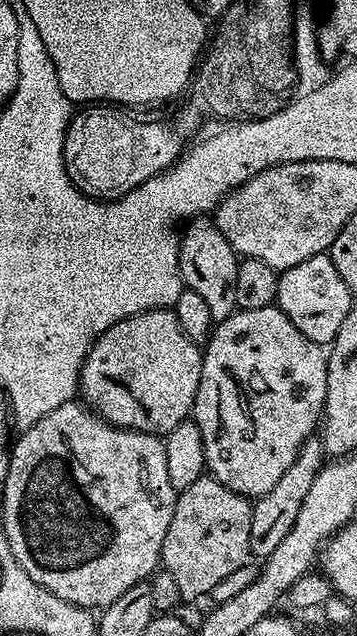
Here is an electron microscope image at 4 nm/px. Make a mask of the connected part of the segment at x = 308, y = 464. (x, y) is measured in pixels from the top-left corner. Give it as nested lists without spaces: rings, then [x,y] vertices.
[[[317,435],[310,436],[300,446],[300,454],[296,454],[296,462],[288,466],[281,478],[276,481],[276,486],[268,490],[268,494],[257,497],[252,507],[252,536],[250,538],[250,550],[255,557],[265,558],[280,546],[284,534],[292,530],[292,522],[296,522],[296,514],[300,514],[300,502],[304,502],[304,494],[308,494],[312,482],[316,482],[316,474],[320,474],[324,461],[327,459],[322,441]]]

